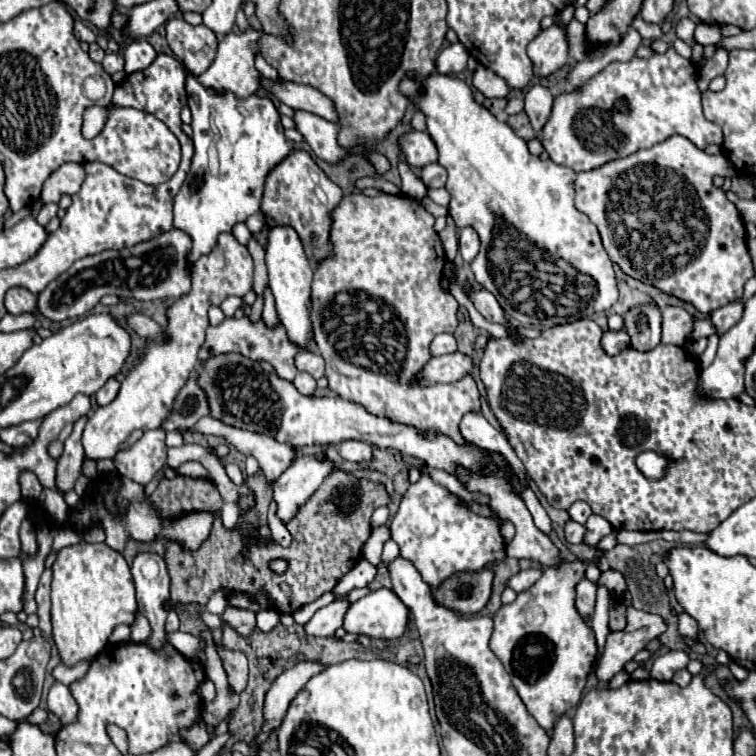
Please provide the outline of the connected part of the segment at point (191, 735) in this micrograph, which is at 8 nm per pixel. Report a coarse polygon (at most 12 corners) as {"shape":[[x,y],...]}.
{"shape":[[204,721],[184,731],[184,743],[194,751],[202,749],[210,735]]}

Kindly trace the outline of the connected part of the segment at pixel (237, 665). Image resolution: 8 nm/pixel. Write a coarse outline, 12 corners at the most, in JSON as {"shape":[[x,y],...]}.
{"shape":[[218,649],[230,685],[242,693],[248,681],[246,655]]}

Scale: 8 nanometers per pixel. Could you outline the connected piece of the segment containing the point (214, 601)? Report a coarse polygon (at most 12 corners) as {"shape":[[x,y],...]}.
{"shape":[[224,591],[212,595],[206,611],[222,615],[228,599]]}

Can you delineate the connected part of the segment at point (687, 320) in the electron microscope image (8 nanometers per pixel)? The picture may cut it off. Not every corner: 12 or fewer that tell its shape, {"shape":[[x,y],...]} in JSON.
{"shape":[[686,309],[662,311],[662,343],[684,347],[694,327]]}

